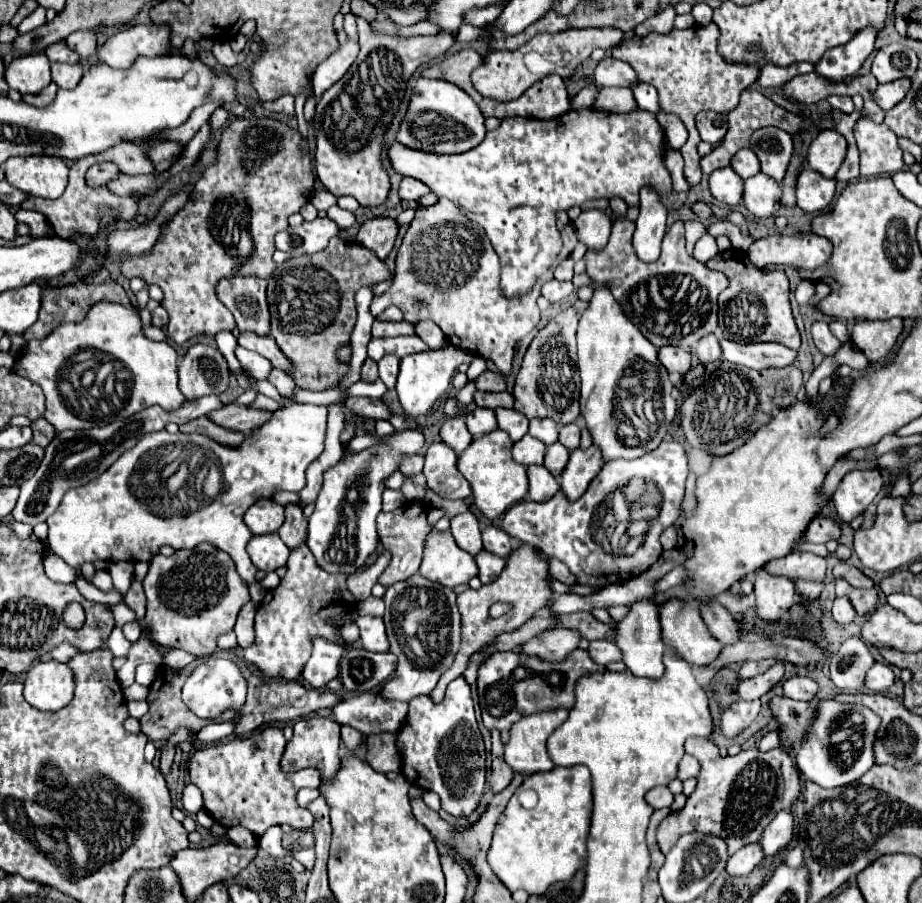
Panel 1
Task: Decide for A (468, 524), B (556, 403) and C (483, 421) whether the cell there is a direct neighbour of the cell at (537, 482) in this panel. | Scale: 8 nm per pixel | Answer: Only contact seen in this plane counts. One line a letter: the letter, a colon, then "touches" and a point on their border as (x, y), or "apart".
A: apart
B: apart
C: apart

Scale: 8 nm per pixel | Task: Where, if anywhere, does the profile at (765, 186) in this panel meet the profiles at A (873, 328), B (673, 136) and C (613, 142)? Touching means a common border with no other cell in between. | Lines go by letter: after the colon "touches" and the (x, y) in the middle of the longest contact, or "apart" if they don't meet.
A: apart
B: apart
C: apart

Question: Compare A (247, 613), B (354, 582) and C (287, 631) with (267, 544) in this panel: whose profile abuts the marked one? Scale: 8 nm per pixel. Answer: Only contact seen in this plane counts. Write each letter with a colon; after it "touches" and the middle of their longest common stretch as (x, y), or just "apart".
A: apart
B: apart
C: touches (288, 557)

